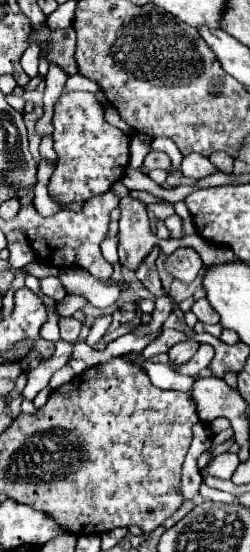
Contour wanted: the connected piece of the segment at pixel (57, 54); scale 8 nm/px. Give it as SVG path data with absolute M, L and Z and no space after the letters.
M45 27L43 31L33 31L33 33L37 35L41 47L45 47L45 39L51 39L49 53L47 53L49 63L61 65L69 75L77 73L77 65L73 59L73 53L75 53L75 31L73 31L73 27L59 29L59 31L49 31Z

